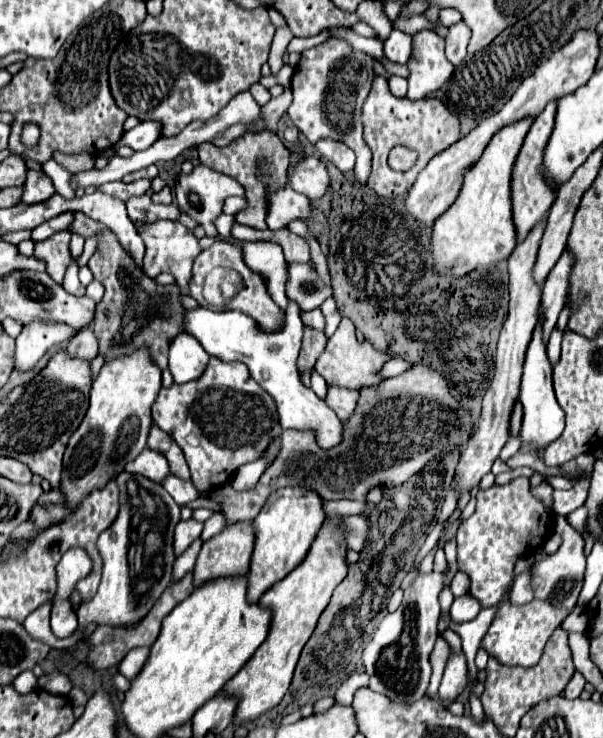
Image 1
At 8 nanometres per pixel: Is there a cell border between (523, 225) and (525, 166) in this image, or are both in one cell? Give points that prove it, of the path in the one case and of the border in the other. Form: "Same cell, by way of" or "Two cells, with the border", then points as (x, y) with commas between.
Same cell, by way of (516, 193)

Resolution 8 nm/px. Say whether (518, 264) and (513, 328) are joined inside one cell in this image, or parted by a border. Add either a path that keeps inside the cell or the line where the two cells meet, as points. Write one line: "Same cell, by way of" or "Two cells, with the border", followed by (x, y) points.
Same cell, by way of (524, 298)

